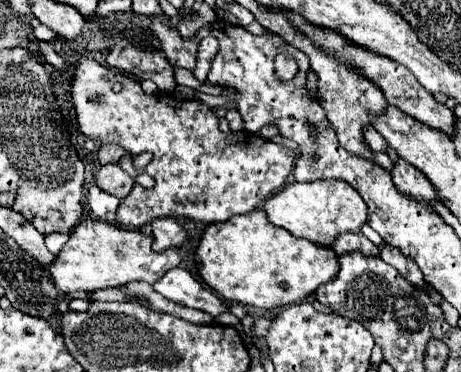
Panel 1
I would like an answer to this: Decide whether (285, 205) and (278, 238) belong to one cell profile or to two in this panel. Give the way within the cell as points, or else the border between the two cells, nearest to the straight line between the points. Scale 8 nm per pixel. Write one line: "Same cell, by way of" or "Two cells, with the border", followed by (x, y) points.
Two cells, with the border (263, 208), (268, 220), (273, 225), (286, 229), (296, 238), (309, 240), (312, 241), (312, 244), (319, 244), (321, 247), (330, 248)

